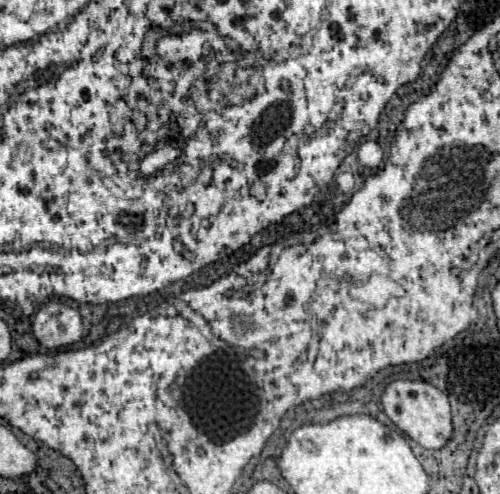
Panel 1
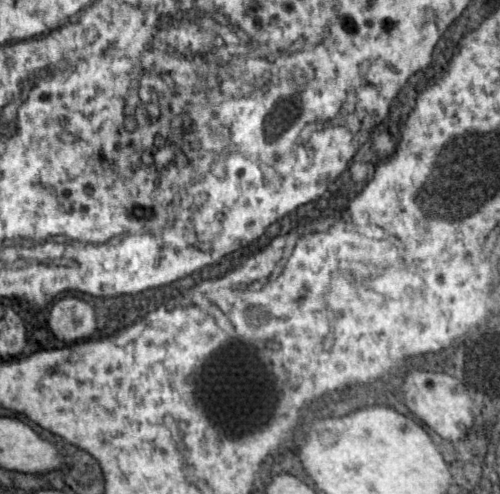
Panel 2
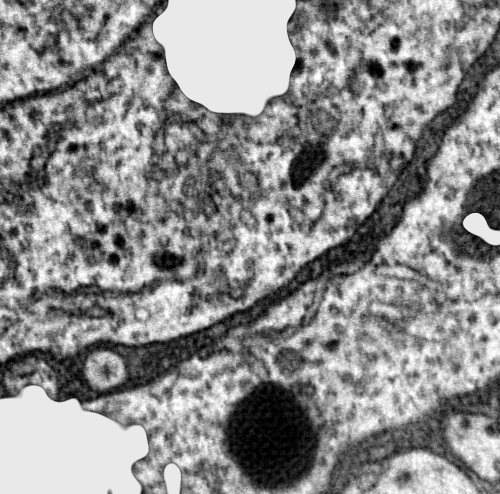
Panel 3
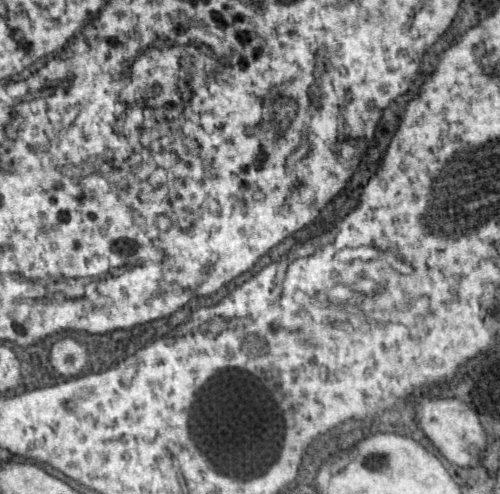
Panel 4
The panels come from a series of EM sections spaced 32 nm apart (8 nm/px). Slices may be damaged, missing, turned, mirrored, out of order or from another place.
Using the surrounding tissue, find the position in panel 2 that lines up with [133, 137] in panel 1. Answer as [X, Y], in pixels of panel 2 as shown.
[147, 130]

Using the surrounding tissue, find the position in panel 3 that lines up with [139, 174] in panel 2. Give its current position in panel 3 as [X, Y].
[168, 223]

